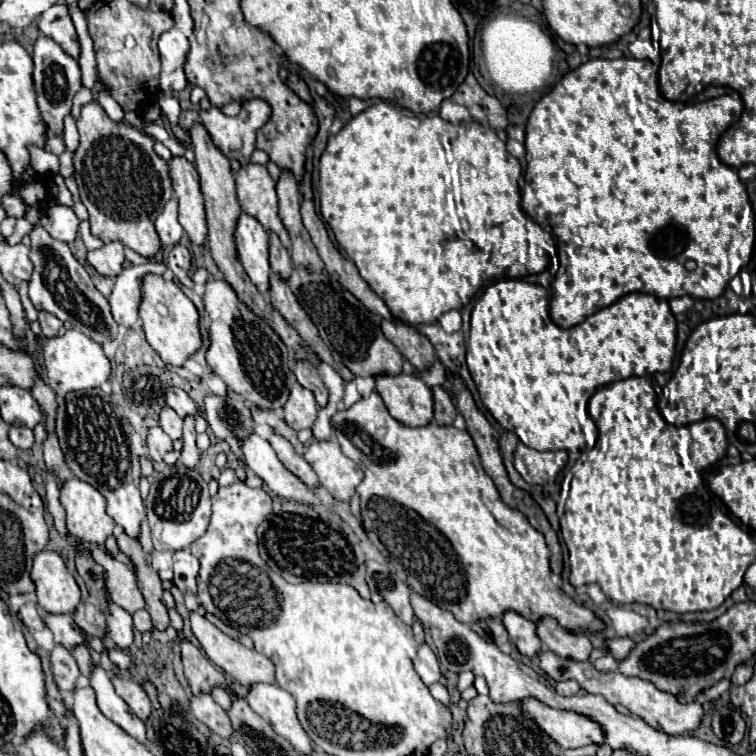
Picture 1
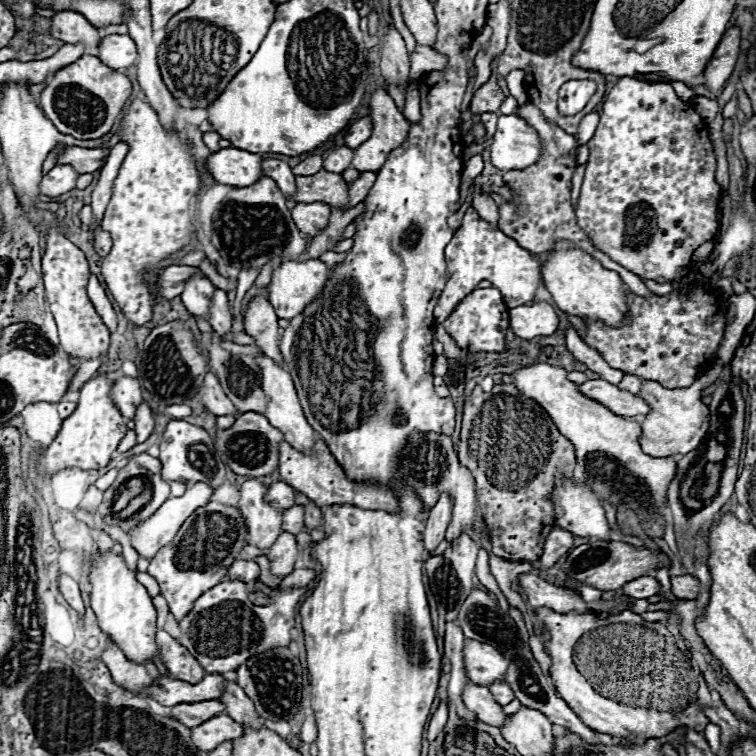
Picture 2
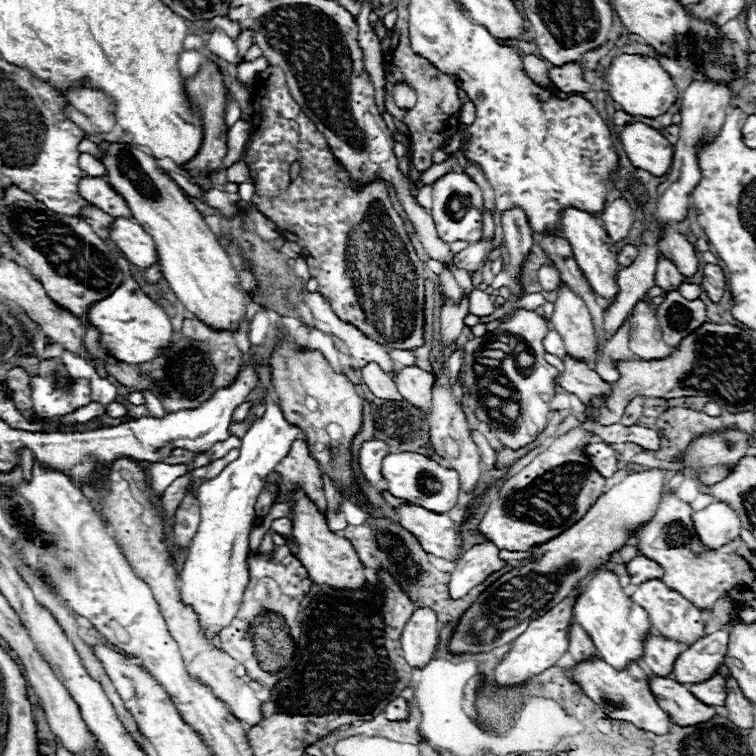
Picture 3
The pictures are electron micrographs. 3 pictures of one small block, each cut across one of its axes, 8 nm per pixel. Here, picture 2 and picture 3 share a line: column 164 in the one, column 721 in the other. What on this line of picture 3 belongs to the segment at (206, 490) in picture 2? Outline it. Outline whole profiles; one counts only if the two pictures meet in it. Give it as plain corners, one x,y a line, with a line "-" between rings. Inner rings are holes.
712,502
704,510
694,512
692,520
696,534
700,534
700,540
704,546
708,546
708,550
716,550
728,544
742,528
740,516
726,502

